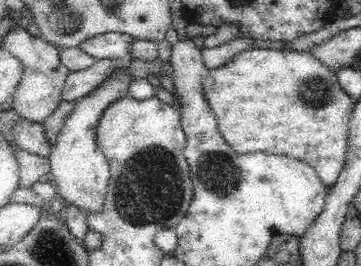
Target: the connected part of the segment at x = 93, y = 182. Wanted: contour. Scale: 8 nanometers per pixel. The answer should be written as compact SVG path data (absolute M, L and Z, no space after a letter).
M117 71L107 78L95 91L75 101L73 112L65 120L57 142L47 156L50 160L49 176L56 185L62 203L75 206L86 215L104 207L105 190L109 180L109 163L96 141L96 128L102 113L110 104L128 94L130 84L135 80L128 71Z

